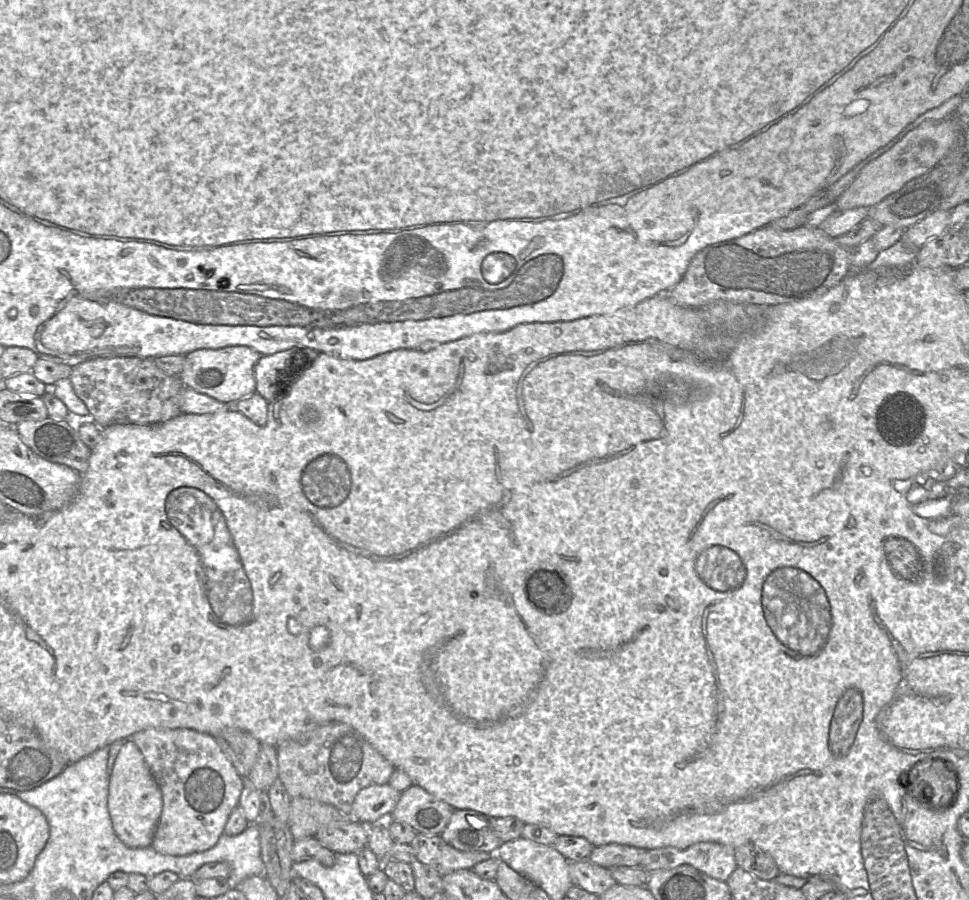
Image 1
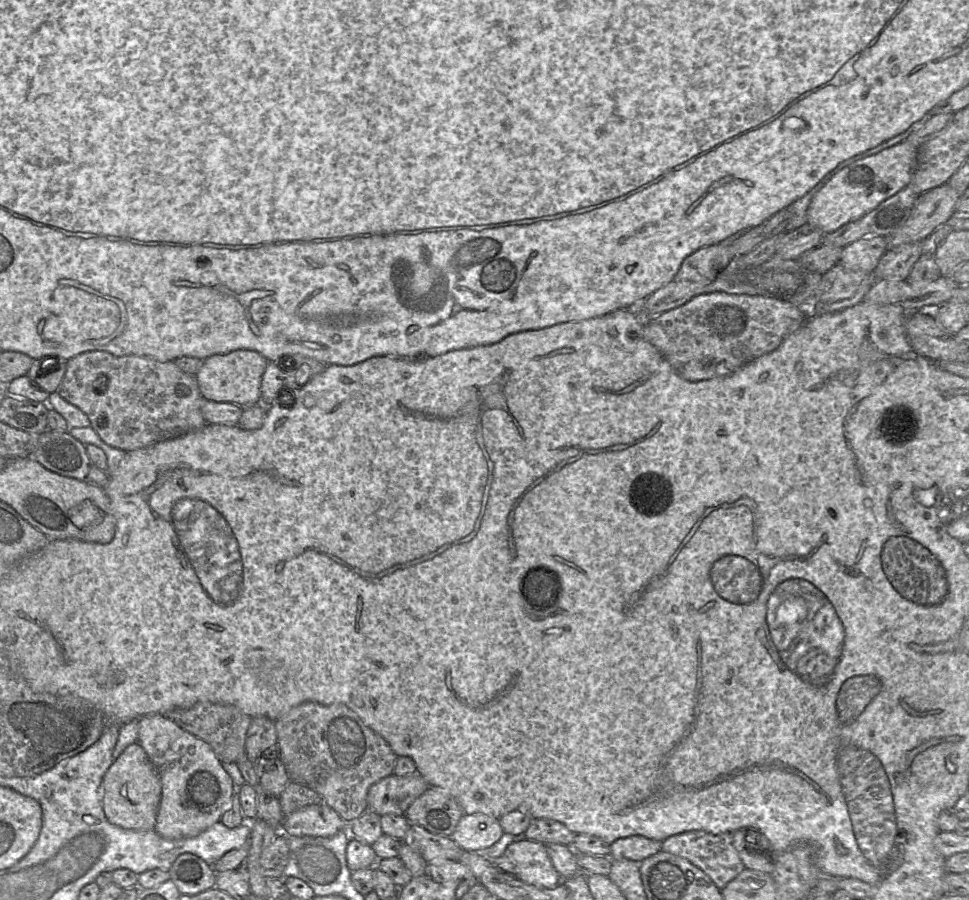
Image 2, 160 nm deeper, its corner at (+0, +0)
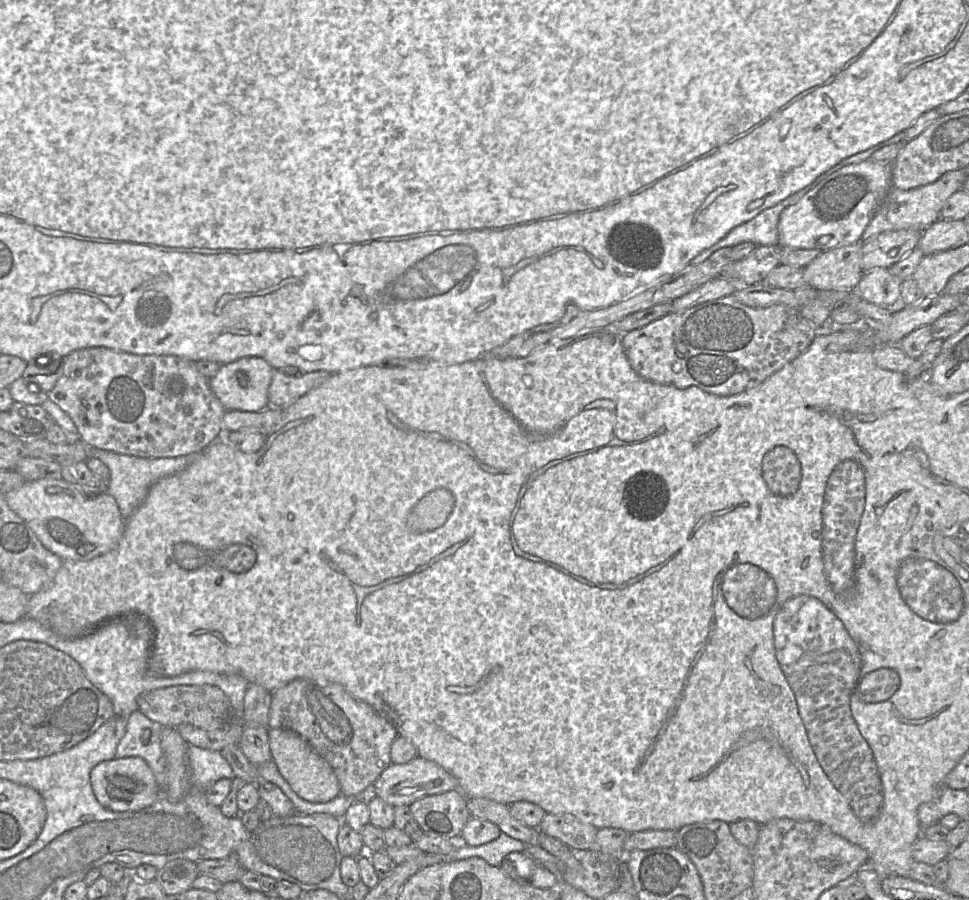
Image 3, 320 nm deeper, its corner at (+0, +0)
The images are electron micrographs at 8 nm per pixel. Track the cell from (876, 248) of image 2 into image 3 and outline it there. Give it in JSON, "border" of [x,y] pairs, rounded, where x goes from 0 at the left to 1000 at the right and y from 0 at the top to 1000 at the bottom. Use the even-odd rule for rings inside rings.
{"border":[[[890,267],[848,279],[830,297],[832,317],[843,322],[878,323],[892,304]]]}

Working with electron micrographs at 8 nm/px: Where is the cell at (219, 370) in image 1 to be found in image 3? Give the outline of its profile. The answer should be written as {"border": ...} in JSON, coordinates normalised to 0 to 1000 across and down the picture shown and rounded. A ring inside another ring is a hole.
{"border":[[[254,396],[230,404],[216,421],[216,427],[233,456],[269,457],[278,451],[277,433],[284,410],[267,396]]]}

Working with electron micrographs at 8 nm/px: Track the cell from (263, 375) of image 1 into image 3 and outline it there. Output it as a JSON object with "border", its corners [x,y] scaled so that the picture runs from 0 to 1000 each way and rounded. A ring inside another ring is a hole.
{"border":[[[284,410],[278,433],[278,451],[292,454],[332,427],[343,416],[338,412],[303,414]]]}

